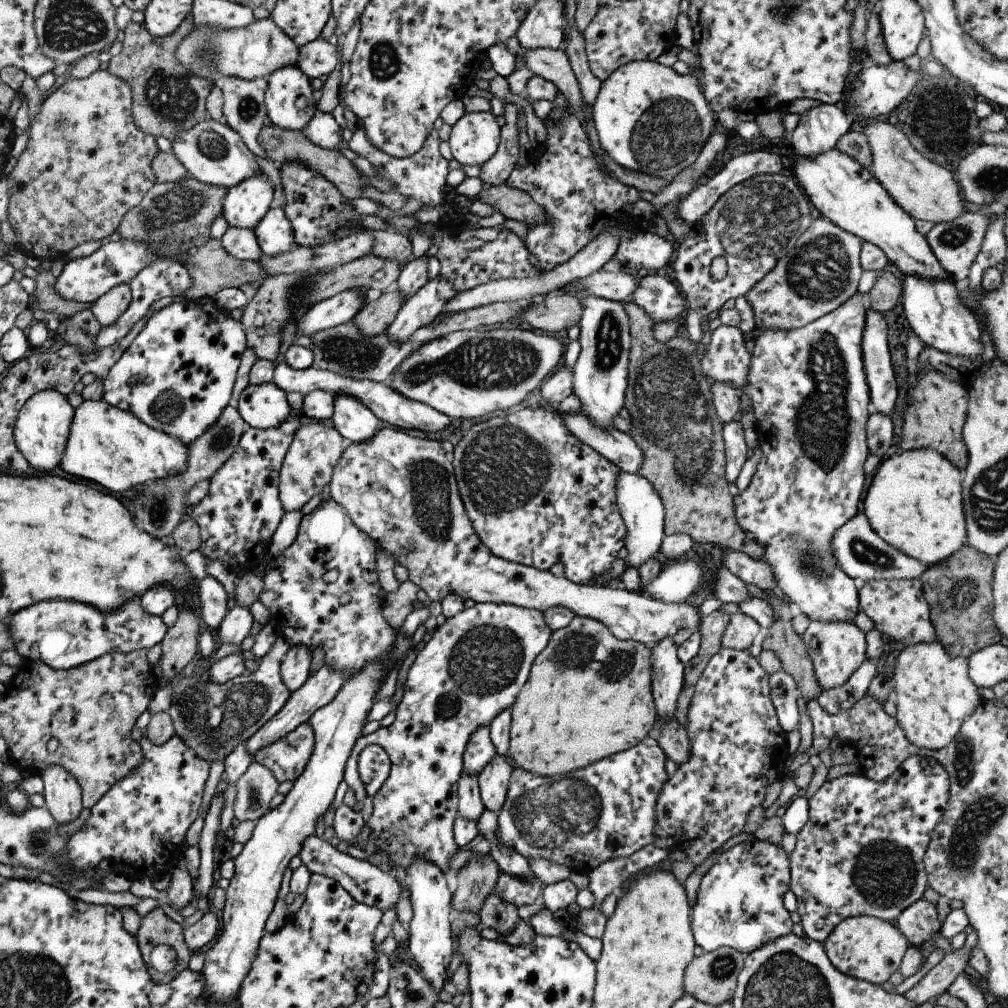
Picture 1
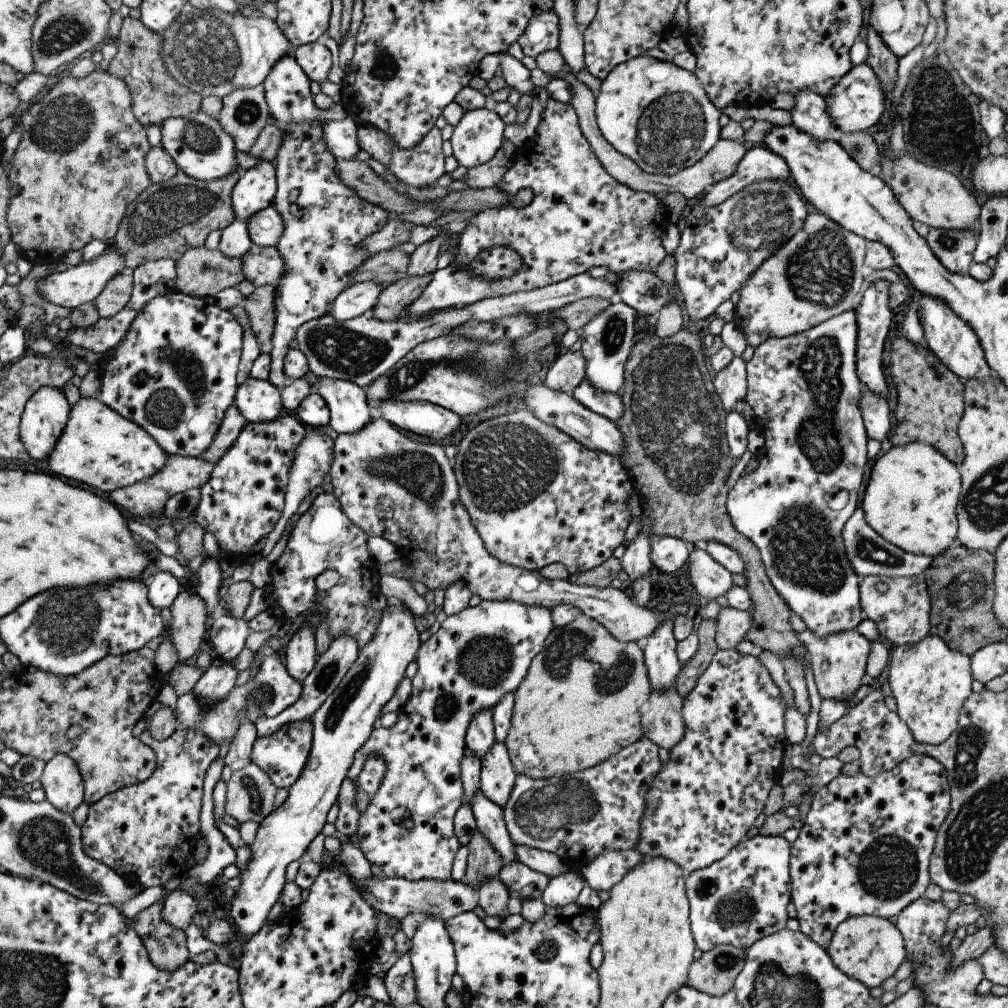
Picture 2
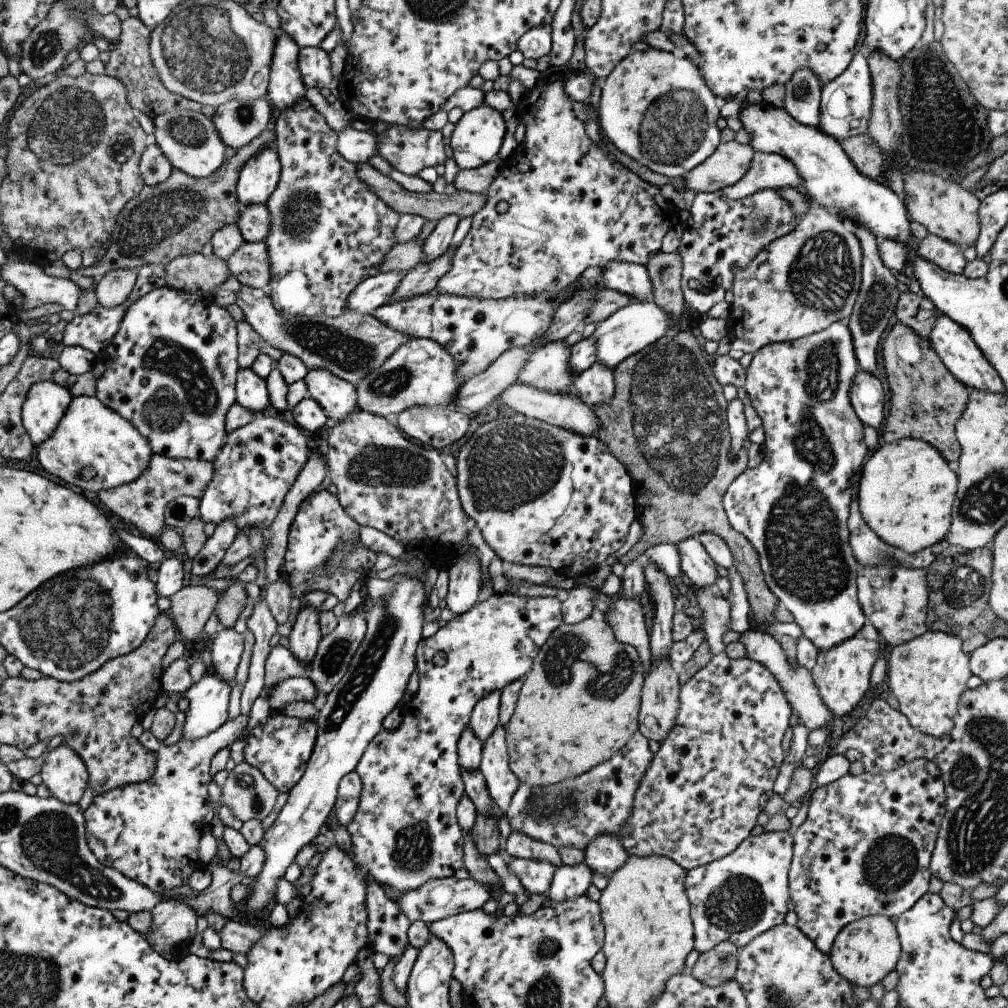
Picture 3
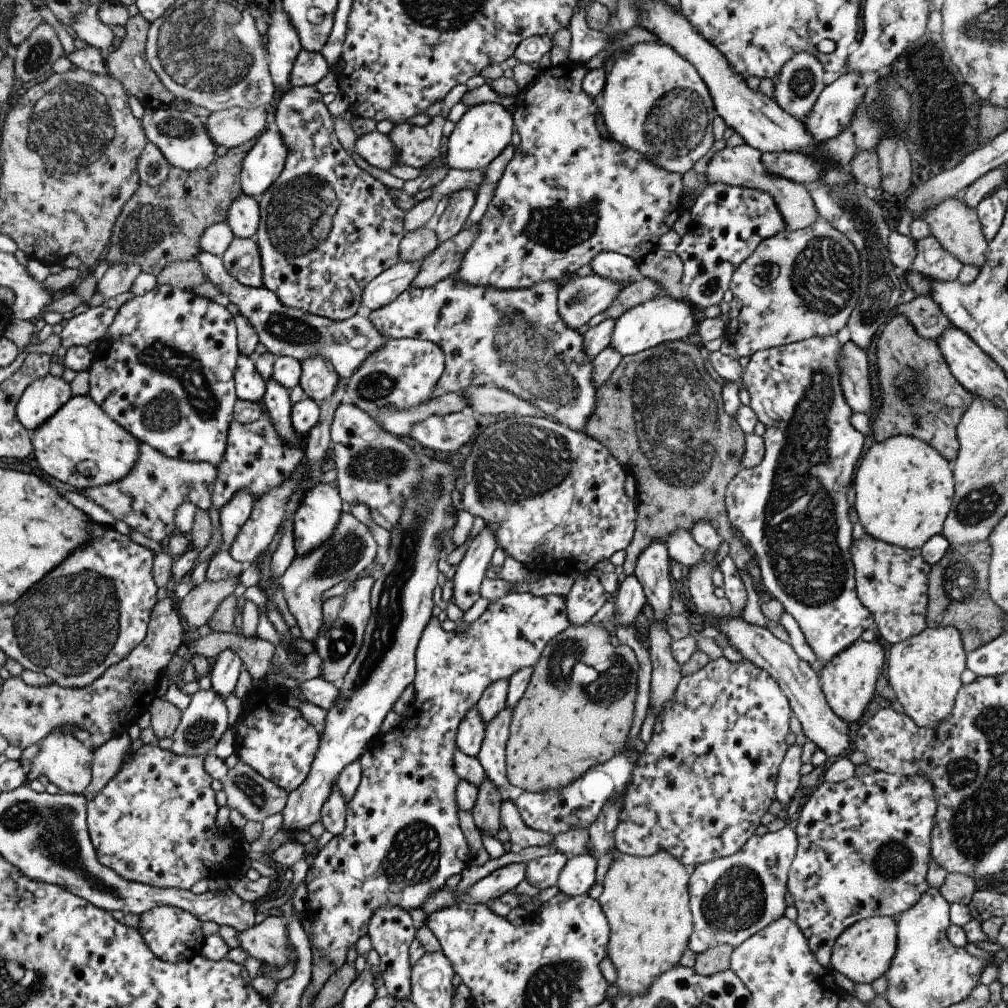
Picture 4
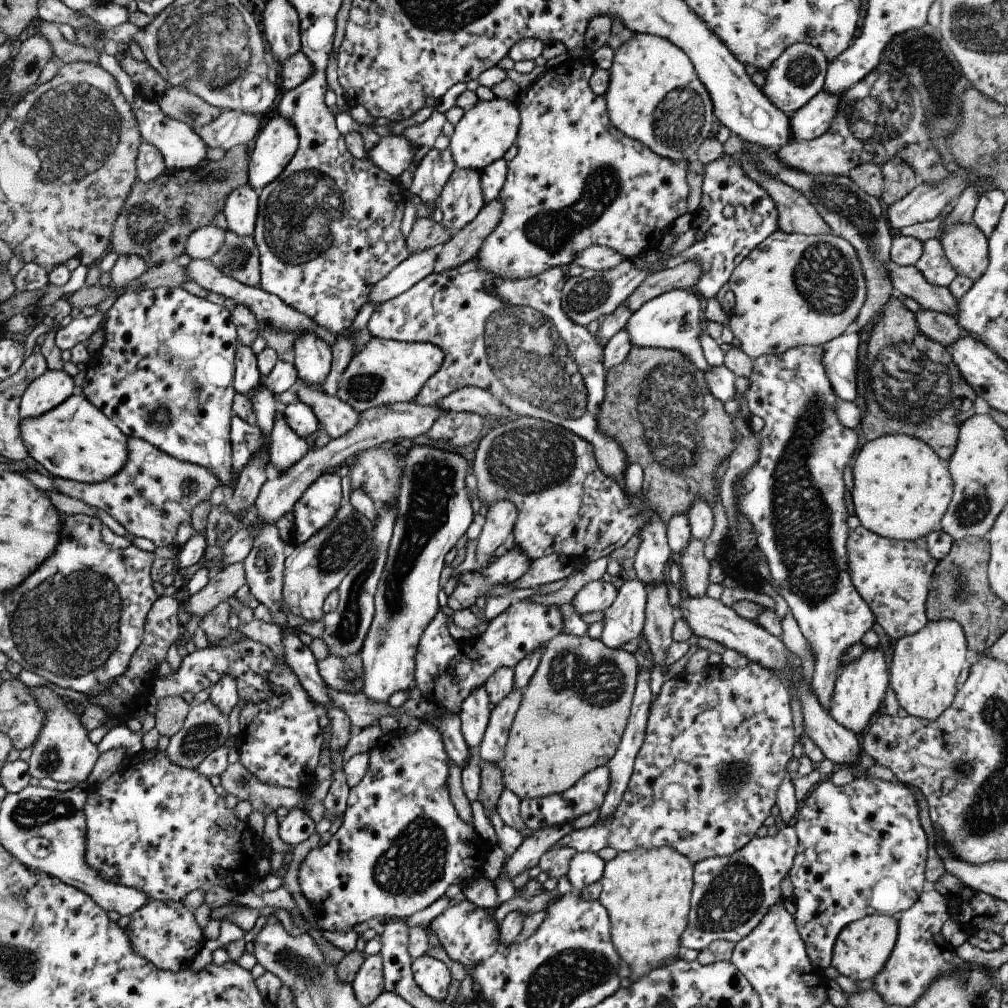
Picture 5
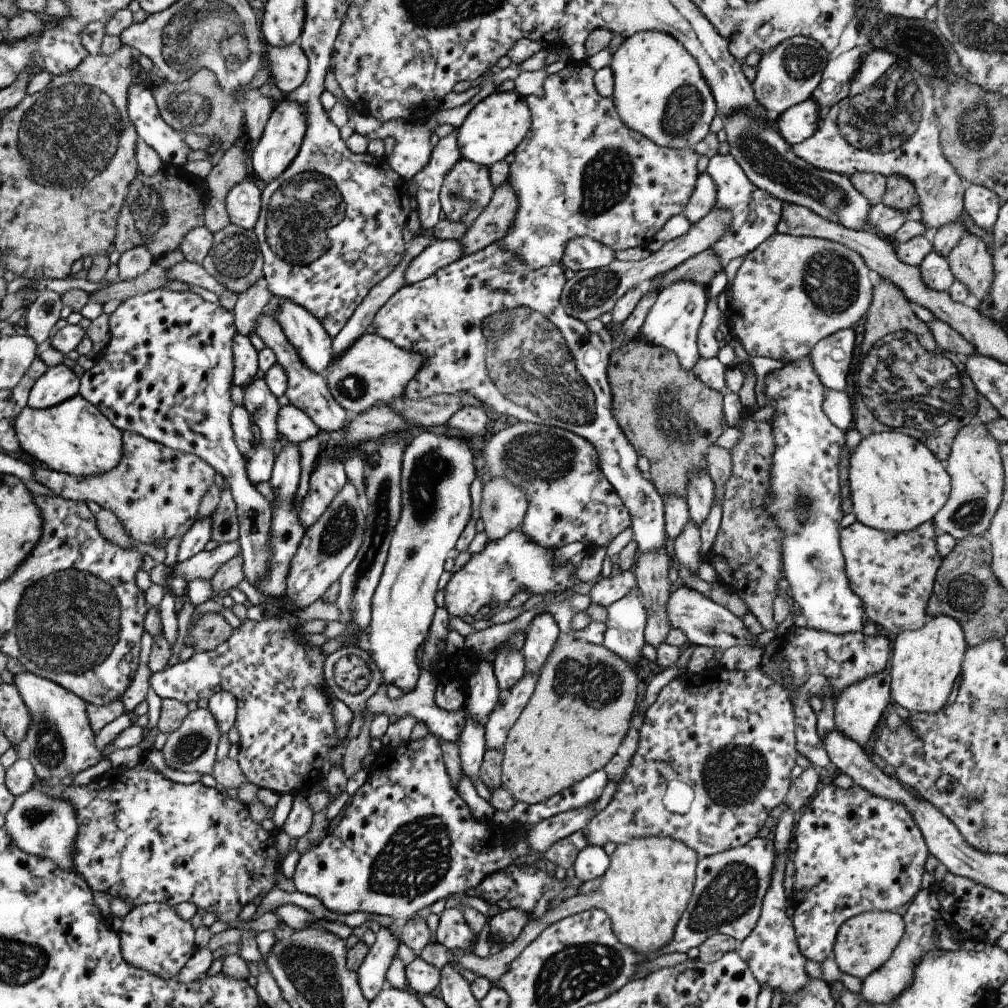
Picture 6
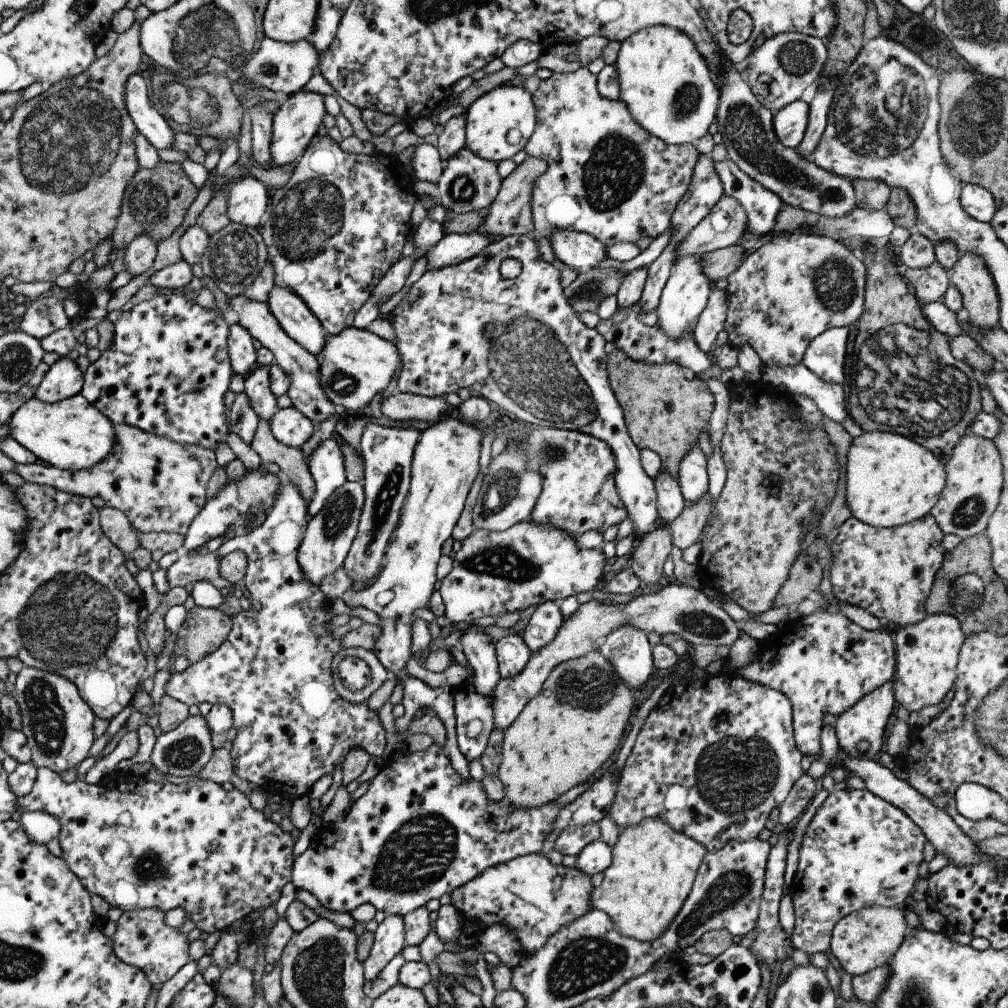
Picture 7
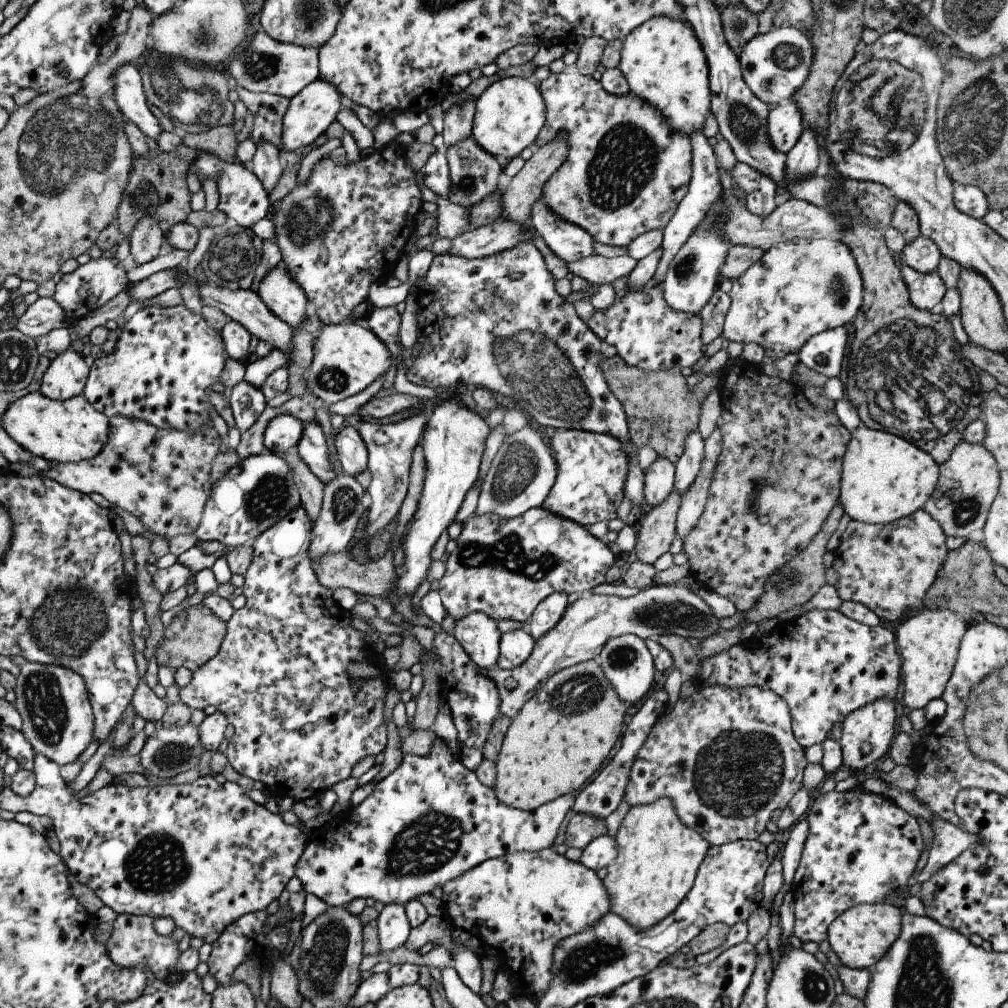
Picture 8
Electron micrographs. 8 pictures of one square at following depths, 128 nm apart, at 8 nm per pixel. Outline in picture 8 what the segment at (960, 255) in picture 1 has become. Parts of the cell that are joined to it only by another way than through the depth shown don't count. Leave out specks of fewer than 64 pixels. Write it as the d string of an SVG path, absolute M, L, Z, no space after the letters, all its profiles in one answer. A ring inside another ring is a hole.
M908 265L901 268L902 278L908 287L910 302L916 308L936 311L939 309L941 300L946 294L947 288L938 276L938 271L922 274L916 272Z

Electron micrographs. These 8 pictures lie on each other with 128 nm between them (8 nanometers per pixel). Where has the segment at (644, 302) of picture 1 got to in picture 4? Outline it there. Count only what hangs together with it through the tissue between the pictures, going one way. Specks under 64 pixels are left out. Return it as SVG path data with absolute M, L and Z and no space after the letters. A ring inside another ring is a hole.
M600 252L598 256L594 256L590 260L592 271L602 278L610 278L610 280L620 280L624 284L642 280L645 276L640 274L634 260L629 256L618 252Z

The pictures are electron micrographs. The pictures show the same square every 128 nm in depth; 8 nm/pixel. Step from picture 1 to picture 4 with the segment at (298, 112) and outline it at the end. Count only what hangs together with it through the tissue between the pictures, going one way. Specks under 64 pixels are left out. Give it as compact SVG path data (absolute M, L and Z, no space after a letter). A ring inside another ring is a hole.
M276 12L267 21L266 50L269 71L276 88L281 91L290 90L293 87L290 84L290 72L302 49L300 38L286 12Z

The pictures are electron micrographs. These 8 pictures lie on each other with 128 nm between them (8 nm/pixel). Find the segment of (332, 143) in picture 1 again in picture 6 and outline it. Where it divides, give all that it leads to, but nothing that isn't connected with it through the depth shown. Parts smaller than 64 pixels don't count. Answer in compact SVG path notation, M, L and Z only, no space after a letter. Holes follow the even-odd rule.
M473 97L470 98L464 106L460 106L460 108L438 110L434 115L431 115L428 121L423 125L416 125L415 122L408 123L404 120L380 122L372 115L368 115L366 111L359 106L354 111L354 114L352 114L352 118L349 118L349 123L356 133L365 136L369 141L377 139L384 140L390 136L395 138L397 143L394 146L394 150L392 150L392 154L387 156L388 164L390 164L394 172L398 172L403 179L409 182L420 170L424 170L426 164L430 162L432 148L429 145L429 138L434 134L434 130L441 124L452 124L452 126L456 128L462 126L462 123L466 120L466 116L468 116L468 113L475 105L475 98Z

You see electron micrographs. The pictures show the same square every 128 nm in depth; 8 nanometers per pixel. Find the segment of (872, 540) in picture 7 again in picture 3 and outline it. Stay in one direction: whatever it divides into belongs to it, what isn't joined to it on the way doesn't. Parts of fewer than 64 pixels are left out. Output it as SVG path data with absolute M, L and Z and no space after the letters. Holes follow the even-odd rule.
M862 566L857 576L857 597L862 610L882 638L898 646L927 631L928 599L927 569L906 566Z

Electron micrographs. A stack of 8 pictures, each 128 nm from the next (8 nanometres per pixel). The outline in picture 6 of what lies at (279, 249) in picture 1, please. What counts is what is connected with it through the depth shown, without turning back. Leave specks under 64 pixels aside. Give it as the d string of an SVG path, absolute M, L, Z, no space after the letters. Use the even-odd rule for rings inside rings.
M244 179L226 196L226 210L231 224L244 230L253 230L260 216L261 206L262 185L257 181Z

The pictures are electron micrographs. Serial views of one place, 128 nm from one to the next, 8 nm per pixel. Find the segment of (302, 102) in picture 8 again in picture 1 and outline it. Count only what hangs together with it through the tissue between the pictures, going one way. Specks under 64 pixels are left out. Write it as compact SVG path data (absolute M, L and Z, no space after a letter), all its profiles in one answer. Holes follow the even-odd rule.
M264 174L228 189L222 202L222 215L230 227L254 229L268 210L274 206L274 185Z

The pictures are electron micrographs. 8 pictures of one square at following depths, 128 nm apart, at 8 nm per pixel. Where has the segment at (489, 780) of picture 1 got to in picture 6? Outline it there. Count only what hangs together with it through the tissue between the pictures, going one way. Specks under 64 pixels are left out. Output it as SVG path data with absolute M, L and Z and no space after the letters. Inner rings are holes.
M540 670L524 676L508 690L499 690L498 702L490 712L486 726L486 750L502 750L508 732L524 708L538 684Z

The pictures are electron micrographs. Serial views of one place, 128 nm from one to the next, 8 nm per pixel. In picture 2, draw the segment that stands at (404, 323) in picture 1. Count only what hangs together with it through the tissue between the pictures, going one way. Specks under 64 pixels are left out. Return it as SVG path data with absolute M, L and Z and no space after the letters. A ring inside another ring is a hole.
M548 98L547 106L541 113L541 120L531 141L533 151L529 156L518 155L511 164L504 178L496 184L496 188L516 196L522 189L530 189L533 199L524 208L514 204L502 204L502 208L490 208L476 213L470 218L470 224L460 233L458 246L453 259L446 268L434 272L434 278L424 288L424 292L408 308L404 317L417 321L422 316L428 316L436 310L444 308L465 307L479 300L506 296L517 292L528 292L542 288L583 272L588 272L593 266L606 266L610 276L618 275L626 270L640 270L654 273L659 262L667 255L658 236L660 223L659 200L650 192L636 191L626 184L614 180L598 160L589 142L586 140L578 122L574 106ZM506 246L518 252L522 257L522 268L514 272L514 276L502 280L482 280L470 272L470 264L478 258L480 252L490 248Z

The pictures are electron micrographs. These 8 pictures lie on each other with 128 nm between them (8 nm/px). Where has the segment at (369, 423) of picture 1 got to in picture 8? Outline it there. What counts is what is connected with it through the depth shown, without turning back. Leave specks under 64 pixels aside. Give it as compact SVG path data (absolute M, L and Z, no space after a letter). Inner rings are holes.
M283 263L264 274L256 286L256 294L267 308L292 328L298 328L306 322L306 316L311 310L310 302Z

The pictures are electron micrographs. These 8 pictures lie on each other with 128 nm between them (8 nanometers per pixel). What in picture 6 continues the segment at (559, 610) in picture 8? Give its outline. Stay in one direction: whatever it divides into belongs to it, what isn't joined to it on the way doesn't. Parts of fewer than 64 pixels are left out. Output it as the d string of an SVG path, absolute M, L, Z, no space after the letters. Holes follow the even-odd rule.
M544 611L536 614L530 623L521 648L524 654L525 674L534 674L542 668L558 639L563 637L554 617L550 612Z

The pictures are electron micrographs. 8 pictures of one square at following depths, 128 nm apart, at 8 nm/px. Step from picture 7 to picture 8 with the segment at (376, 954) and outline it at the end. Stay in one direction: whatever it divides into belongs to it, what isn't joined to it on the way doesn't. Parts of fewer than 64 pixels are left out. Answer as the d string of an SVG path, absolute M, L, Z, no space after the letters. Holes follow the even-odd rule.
M390 903L383 907L377 917L378 942L380 942L380 954L388 954L405 944L410 931L405 905Z

